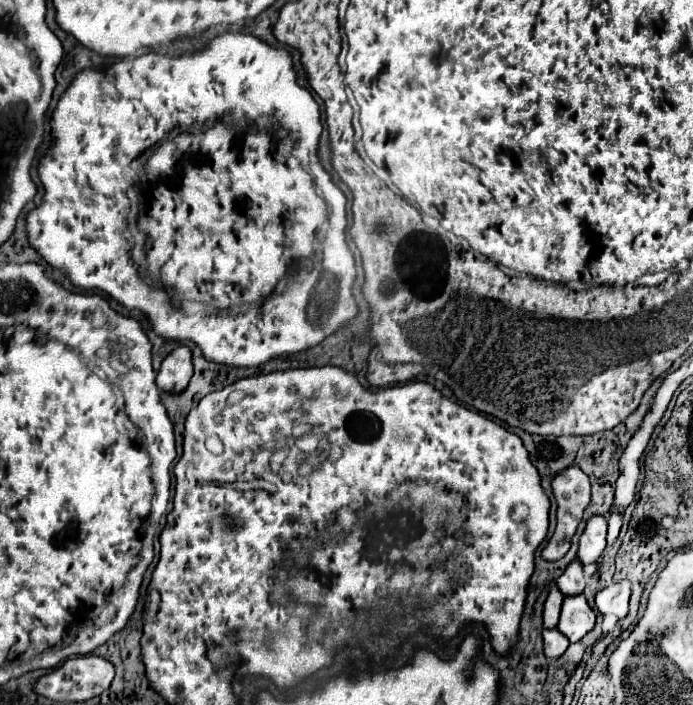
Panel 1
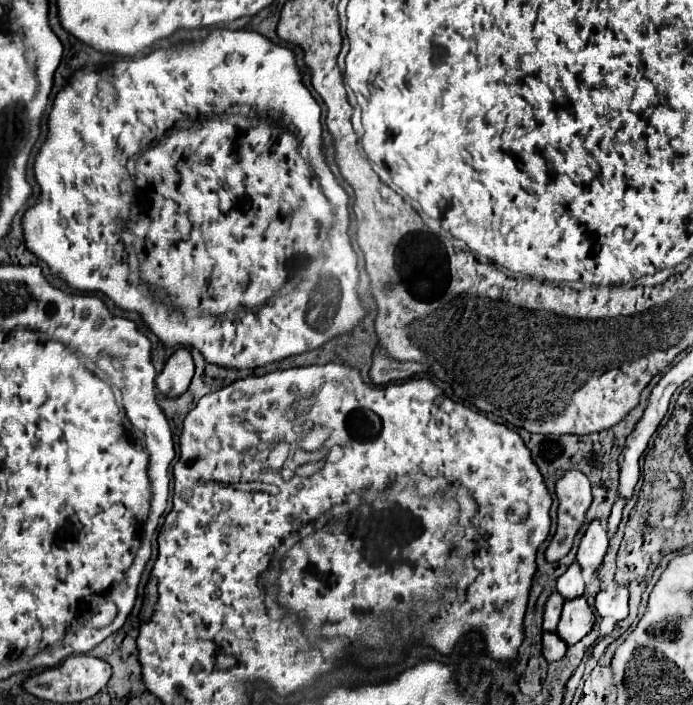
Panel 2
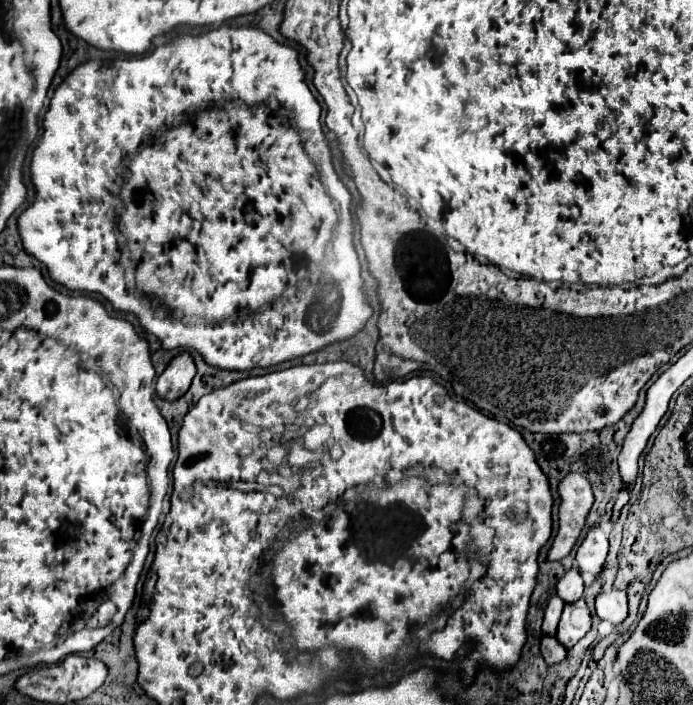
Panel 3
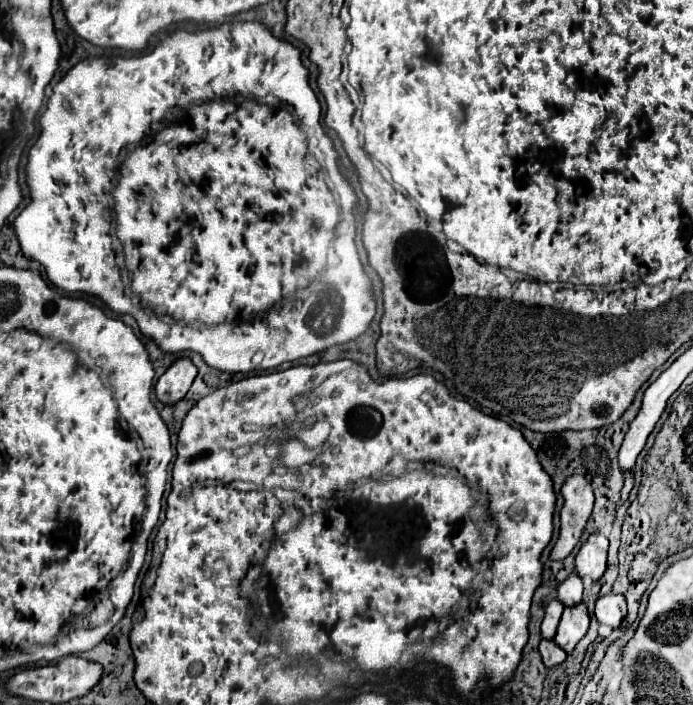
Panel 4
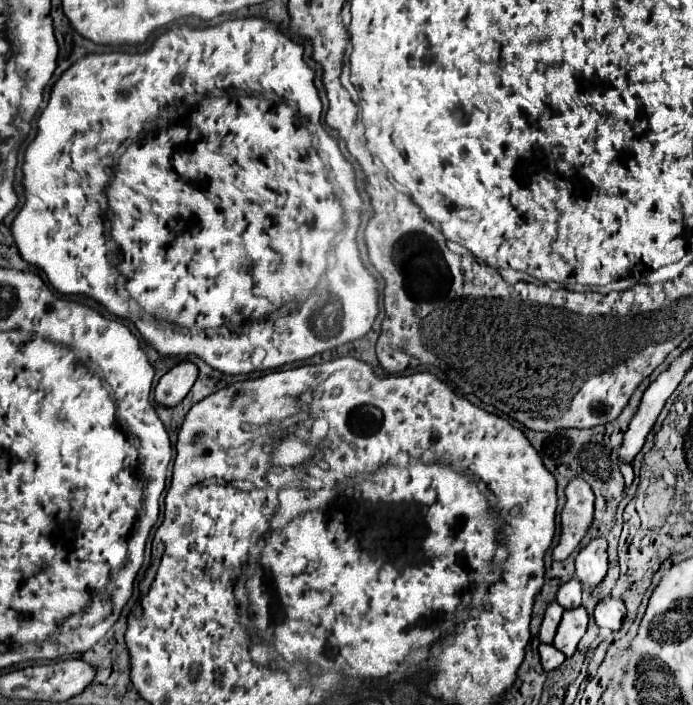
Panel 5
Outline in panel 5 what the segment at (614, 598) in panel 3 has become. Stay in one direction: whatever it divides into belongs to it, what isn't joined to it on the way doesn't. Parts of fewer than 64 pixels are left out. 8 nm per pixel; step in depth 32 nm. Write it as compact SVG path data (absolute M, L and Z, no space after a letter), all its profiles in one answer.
M608 598L608 600L598 602L596 604L596 610L594 610L596 626L598 628L608 628L612 632L618 632L622 628L624 616L626 616L624 602L622 600L616 600L616 598Z

